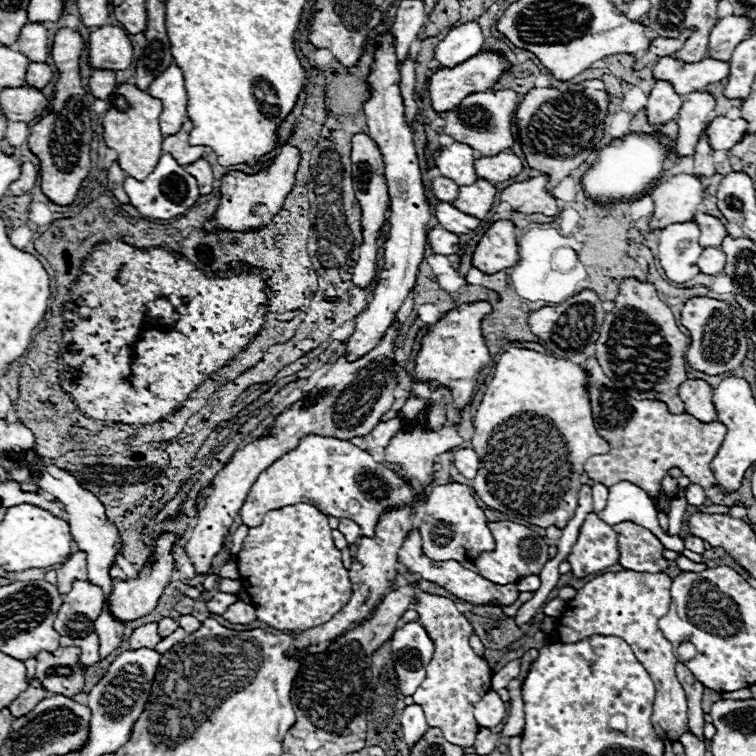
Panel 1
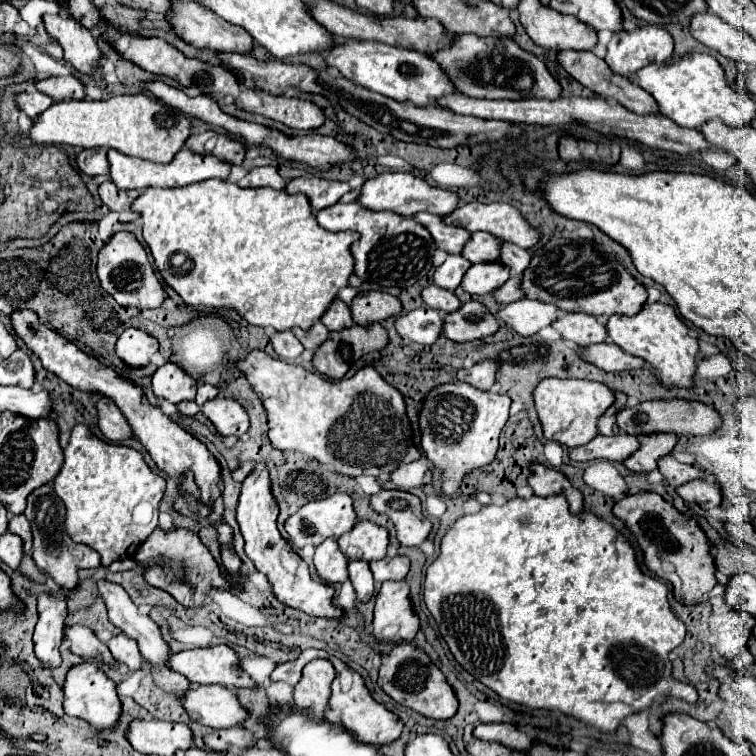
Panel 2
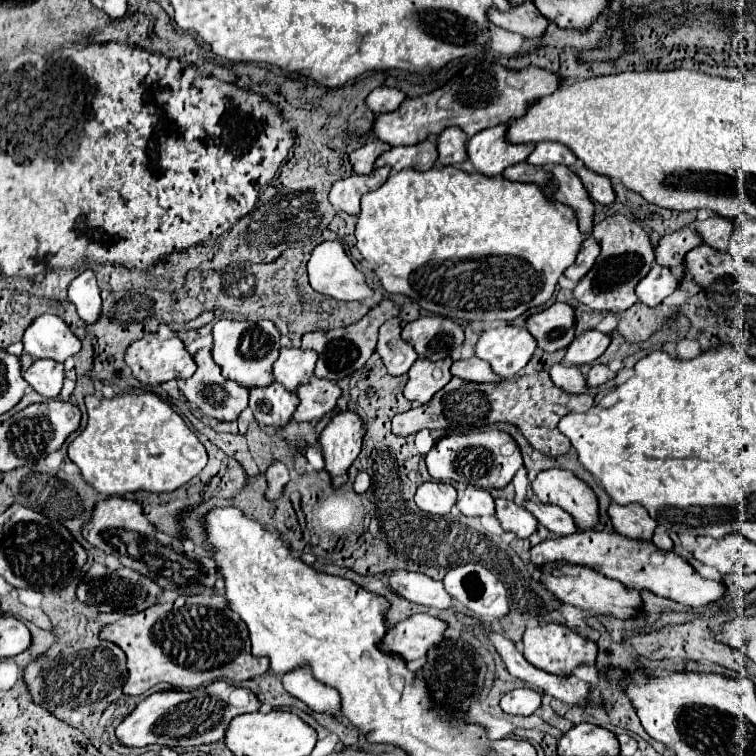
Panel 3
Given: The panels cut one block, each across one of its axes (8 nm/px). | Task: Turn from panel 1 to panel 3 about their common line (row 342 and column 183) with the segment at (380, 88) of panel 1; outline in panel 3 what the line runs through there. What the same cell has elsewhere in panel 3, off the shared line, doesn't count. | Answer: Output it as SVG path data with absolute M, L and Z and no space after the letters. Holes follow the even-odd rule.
M144 334L140 340L134 340L124 354L126 364L132 368L132 374L144 382L144 384L162 384L168 380L178 380L178 378L190 378L196 370L196 364L188 350L184 348L182 340L178 336L162 340L158 334Z

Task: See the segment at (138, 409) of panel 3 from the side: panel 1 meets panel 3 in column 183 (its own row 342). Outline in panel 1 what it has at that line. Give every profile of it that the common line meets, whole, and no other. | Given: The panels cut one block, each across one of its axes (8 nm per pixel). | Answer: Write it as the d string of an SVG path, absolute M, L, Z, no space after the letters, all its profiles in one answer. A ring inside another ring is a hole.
M478 300L478 302L470 302L470 304L460 304L452 310L448 310L444 314L444 318L440 318L436 324L432 324L428 328L428 332L422 336L420 340L420 350L416 352L416 358L414 358L414 378L416 378L416 384L422 382L422 384L428 384L428 386L444 386L452 392L452 400L454 400L454 406L462 412L466 404L470 404L472 396L474 396L474 386L476 386L476 378L480 374L480 370L490 362L490 354L488 354L488 346L484 342L484 336L482 336L482 320L486 316L492 314L492 306L490 302L486 300Z

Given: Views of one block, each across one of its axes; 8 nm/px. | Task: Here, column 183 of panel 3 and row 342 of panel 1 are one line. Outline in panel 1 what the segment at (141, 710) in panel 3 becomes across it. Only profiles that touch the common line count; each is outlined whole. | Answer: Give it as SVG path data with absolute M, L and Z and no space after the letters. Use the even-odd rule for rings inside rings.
M702 296L690 298L682 308L682 326L690 332L690 346L688 346L686 358L694 370L714 376L714 374L732 372L744 362L748 354L746 330L744 330L742 318L734 314L728 302L702 298Z

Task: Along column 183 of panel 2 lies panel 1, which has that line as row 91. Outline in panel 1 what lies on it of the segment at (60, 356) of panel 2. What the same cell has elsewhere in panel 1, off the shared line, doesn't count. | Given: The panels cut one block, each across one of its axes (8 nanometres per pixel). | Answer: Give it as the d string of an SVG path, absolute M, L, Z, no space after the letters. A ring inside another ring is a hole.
M480 52L478 56L472 56L470 60L458 64L458 68L442 68L434 72L428 78L428 92L430 92L430 102L436 112L446 112L450 108L456 108L466 96L478 92L478 90L490 90L502 70L508 68L508 62L494 52Z

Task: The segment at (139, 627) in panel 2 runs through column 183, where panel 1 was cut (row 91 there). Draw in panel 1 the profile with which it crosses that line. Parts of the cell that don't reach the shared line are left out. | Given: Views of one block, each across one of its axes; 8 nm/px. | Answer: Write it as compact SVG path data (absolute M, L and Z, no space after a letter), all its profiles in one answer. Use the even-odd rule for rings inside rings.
M666 56L654 64L652 78L656 82L670 80L670 84L674 84L674 90L682 96L682 94L704 90L708 84L726 78L728 72L730 72L730 66L720 60L704 58L700 62L686 64L682 60L674 60Z

